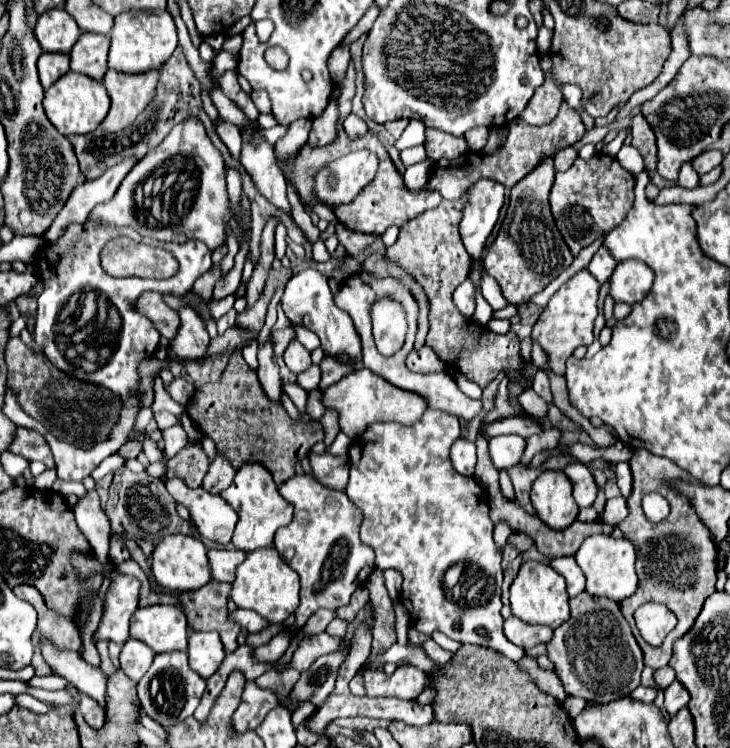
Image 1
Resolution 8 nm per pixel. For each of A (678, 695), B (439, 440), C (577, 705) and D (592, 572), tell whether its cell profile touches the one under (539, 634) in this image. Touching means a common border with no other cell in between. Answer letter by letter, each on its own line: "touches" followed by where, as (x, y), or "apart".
A: apart
B: touches (510, 640)
C: apart
D: apart

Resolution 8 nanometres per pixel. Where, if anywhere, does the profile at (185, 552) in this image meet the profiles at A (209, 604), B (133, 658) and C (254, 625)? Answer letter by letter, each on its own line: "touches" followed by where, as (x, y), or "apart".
A: touches (196, 589)
B: apart
C: apart

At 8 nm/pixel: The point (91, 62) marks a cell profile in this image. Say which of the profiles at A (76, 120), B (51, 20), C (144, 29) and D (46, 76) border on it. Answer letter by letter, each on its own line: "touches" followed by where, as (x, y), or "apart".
A: touches (85, 75)
B: touches (74, 42)
C: touches (108, 51)
D: touches (69, 61)

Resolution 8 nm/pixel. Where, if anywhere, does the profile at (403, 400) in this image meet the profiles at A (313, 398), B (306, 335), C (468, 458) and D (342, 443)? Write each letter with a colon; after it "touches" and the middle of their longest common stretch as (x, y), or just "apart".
A: touches (322, 401)
B: apart
C: apart
D: touches (346, 435)

